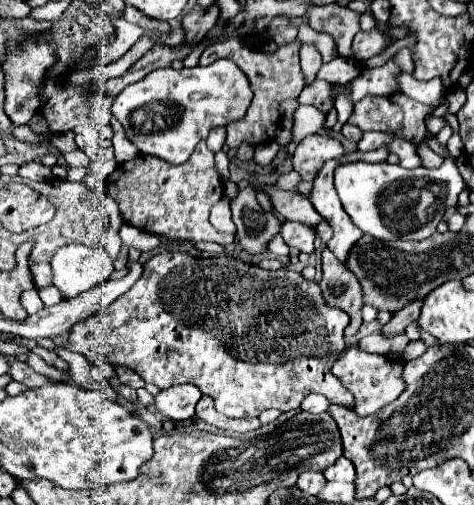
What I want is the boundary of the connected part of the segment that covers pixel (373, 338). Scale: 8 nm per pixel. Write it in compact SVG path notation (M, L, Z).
M381 331L368 335L359 341L361 351L373 351L373 353L387 353L403 351L409 344L410 339L405 335L395 335L395 337L385 337Z

